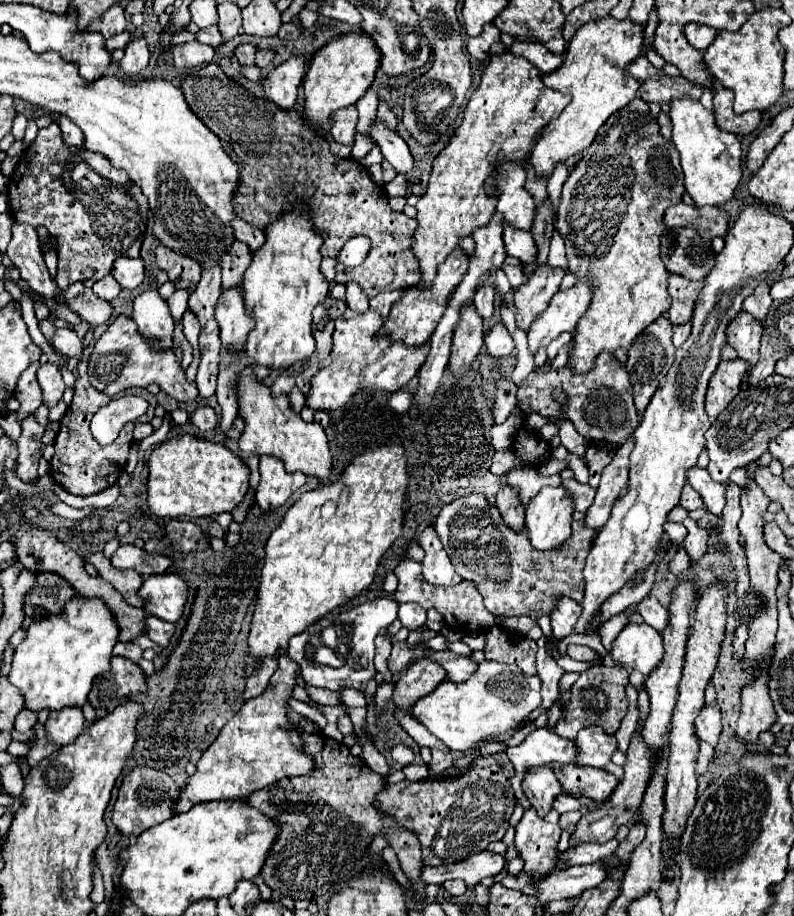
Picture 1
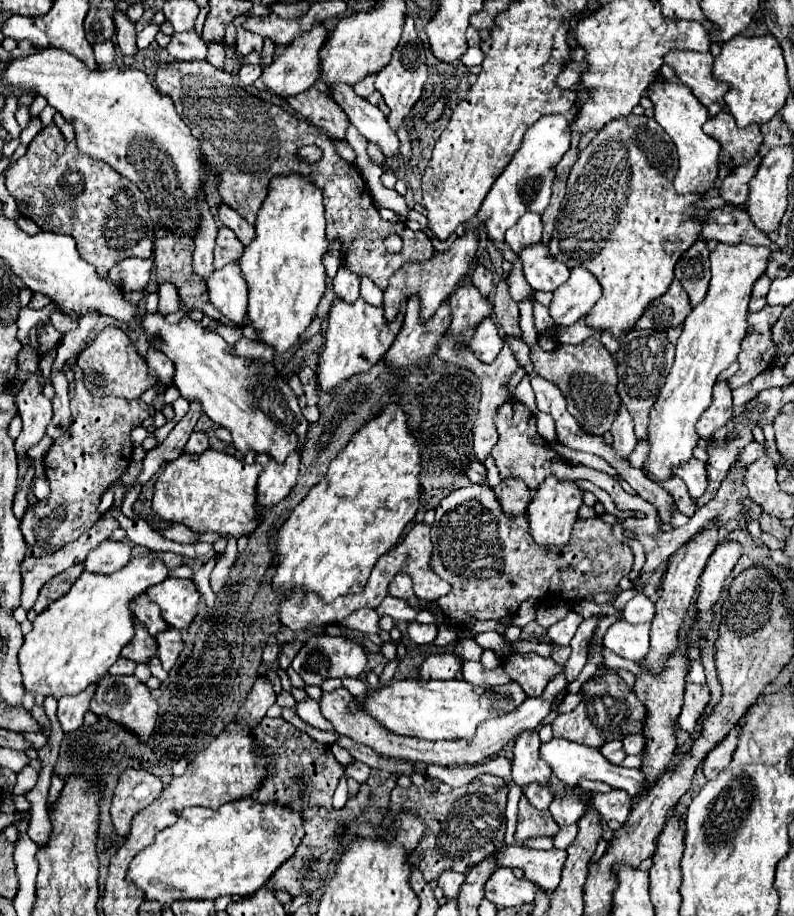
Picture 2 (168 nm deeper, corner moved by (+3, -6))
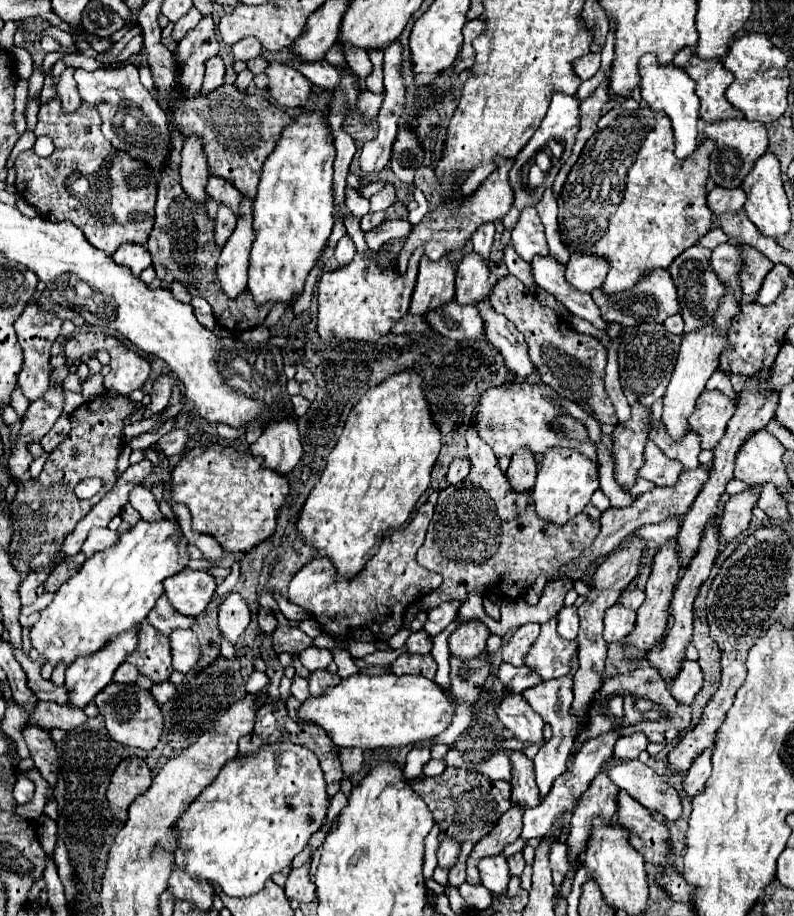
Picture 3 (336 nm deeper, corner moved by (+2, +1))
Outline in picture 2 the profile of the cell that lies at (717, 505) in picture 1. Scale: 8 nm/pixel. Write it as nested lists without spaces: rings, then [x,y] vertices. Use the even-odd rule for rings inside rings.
[[[691,457],[685,465],[679,465],[677,469],[673,467],[673,473],[685,481],[691,497],[701,497],[701,493],[705,493],[705,489],[707,489],[705,463]]]

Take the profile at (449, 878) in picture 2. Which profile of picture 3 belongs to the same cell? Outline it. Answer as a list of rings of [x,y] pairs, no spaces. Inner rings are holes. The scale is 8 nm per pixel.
[[[452,840],[440,842],[440,848],[438,848],[438,866],[444,868],[444,870],[454,868],[454,864],[458,862],[458,854],[460,854],[460,846],[458,844],[454,844]]]

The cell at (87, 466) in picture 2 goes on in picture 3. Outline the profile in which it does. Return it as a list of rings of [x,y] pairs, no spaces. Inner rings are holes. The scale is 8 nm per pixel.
[[[102,394],[90,402],[84,402],[70,414],[72,430],[68,432],[66,440],[58,444],[38,478],[30,478],[18,486],[16,496],[10,504],[14,514],[14,536],[10,544],[10,554],[14,556],[14,566],[20,574],[28,574],[30,570],[38,570],[46,566],[62,548],[64,538],[76,528],[76,524],[92,510],[92,506],[102,500],[108,490],[116,484],[116,462],[124,448],[124,418],[130,418],[136,412],[136,402],[128,396],[112,396]],[[86,478],[100,478],[104,482],[102,490],[88,498],[80,500],[74,494],[74,488]]]

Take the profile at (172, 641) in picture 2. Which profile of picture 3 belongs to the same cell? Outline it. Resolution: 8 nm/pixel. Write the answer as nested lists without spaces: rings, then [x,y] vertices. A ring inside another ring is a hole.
[[[174,630],[170,634],[172,666],[178,672],[188,672],[200,654],[200,642],[192,630]]]

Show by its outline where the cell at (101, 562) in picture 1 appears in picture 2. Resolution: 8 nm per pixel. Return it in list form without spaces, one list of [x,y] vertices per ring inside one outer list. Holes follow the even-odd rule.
[[[141,595],[137,597],[137,601],[133,601],[133,613],[135,617],[149,629],[151,637],[155,637],[157,633],[169,629],[169,625],[165,625],[163,617],[161,617],[161,609],[157,603],[153,603],[147,595]]]

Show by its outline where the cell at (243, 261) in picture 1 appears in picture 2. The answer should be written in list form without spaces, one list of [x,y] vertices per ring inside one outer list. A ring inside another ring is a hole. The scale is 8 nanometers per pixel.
[[[225,225],[219,227],[219,235],[217,235],[217,243],[215,243],[215,269],[225,267],[227,263],[233,263],[241,257],[243,253],[243,243],[237,239],[237,235],[233,231],[229,231]]]

